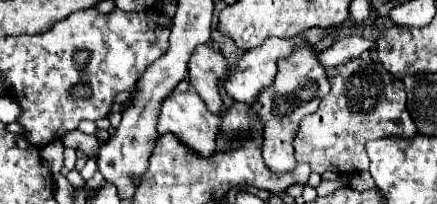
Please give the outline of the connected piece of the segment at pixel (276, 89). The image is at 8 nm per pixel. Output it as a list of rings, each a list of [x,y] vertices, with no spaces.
[[[300,42],[294,46],[294,52],[288,58],[278,62],[278,74],[270,88],[266,88],[258,102],[252,106],[254,112],[264,122],[264,142],[262,142],[262,156],[270,170],[274,172],[288,172],[296,166],[294,158],[294,134],[300,120],[318,110],[320,100],[330,92],[330,82],[326,76],[324,66],[318,60],[318,48],[310,46],[310,42]]]

